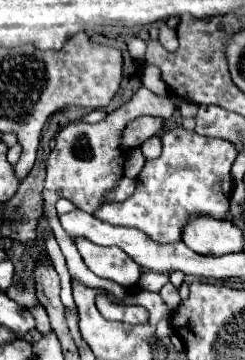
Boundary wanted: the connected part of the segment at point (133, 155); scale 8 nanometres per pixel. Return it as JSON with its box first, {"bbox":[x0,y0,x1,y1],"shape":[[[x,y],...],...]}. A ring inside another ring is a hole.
{"bbox":[124,147,146,179],"shape":[[[140,147],[130,149],[130,151],[128,151],[128,157],[126,157],[126,163],[124,163],[124,175],[136,179],[136,177],[140,175],[144,163],[146,163],[146,159],[144,159],[144,155],[142,155],[142,149],[140,149]]]}

